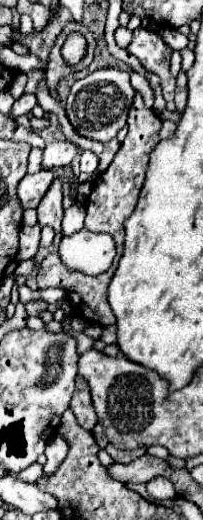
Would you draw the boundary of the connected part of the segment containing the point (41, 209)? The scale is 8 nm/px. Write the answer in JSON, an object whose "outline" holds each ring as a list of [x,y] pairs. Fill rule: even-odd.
{"outline":[[[58,179],[52,183],[48,195],[44,195],[44,199],[36,209],[38,209],[38,225],[40,227],[48,225],[56,231],[56,235],[62,235],[60,223],[62,223],[64,209],[62,209],[62,185]]]}

